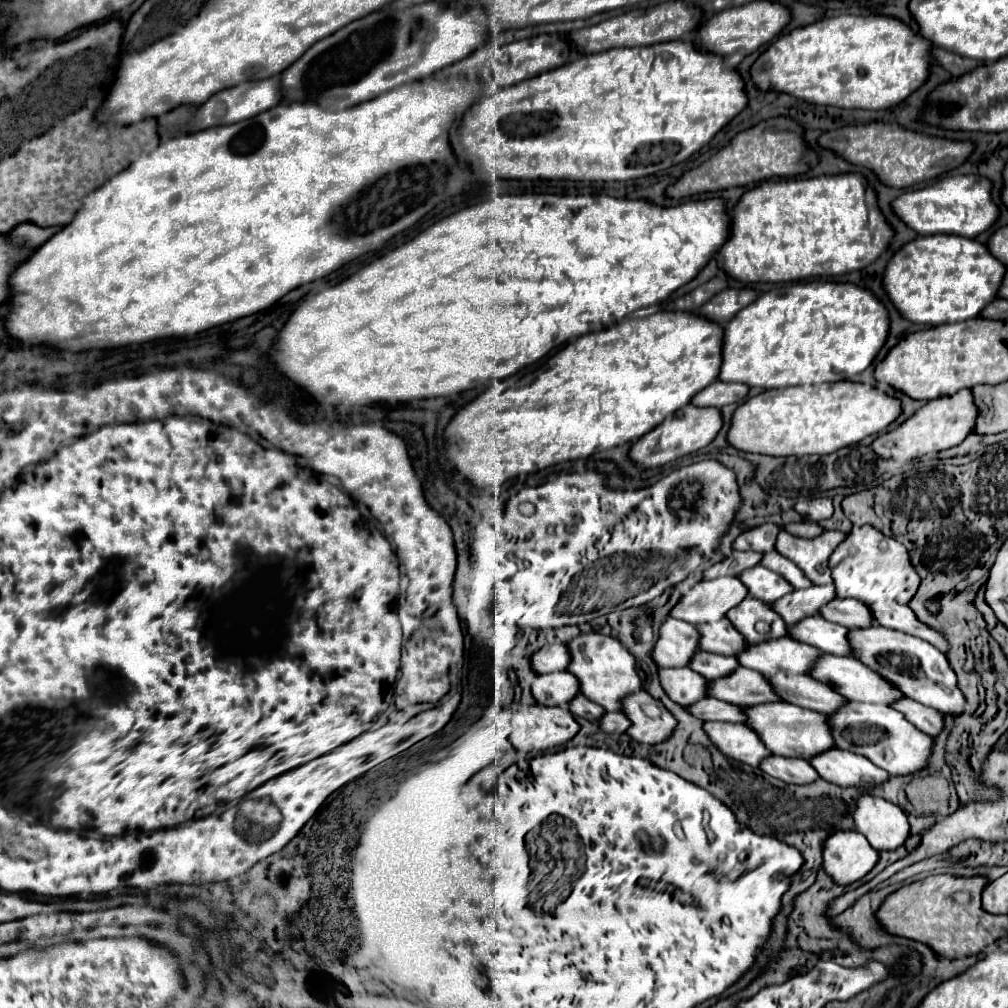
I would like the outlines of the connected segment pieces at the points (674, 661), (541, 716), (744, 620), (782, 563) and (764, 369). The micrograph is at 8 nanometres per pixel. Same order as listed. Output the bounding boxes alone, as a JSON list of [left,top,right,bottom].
[[653,618,701,668],[509,704,581,752],[729,598,787,644],[761,552,813,588],[723,282,889,388]]

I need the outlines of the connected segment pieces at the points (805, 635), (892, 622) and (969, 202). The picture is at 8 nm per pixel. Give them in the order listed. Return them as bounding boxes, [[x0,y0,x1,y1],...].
[[789,616,853,658],[869,602,949,654],[893,176,1001,238]]

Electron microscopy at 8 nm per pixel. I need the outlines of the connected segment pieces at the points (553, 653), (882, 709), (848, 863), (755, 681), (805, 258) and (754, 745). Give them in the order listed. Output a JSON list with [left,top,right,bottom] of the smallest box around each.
[[531,642,569,674],[829,702,935,776],[823,830,879,884],[709,668,781,706],[721,174,895,282],[705,722,769,766]]

